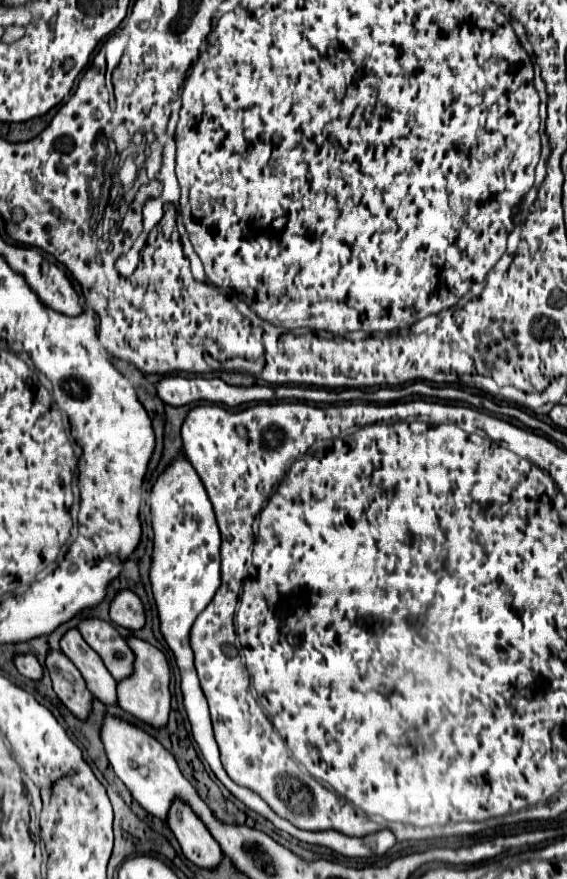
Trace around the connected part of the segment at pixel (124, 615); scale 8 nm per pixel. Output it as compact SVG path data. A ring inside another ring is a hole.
M121 591L111 603L111 621L129 631L139 631L145 627L145 607L143 601L133 591Z

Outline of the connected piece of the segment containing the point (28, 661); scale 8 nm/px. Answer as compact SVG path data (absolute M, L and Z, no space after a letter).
M27 653L27 655L17 655L17 657L15 657L15 667L19 669L21 675L25 675L25 677L29 677L29 679L33 679L33 681L39 681L39 679L43 677L43 667L39 665L37 657L31 655L31 653Z

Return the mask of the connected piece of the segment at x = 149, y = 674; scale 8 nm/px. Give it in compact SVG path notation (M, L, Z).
M131 637L127 639L127 643L135 651L135 675L131 675L131 679L125 679L117 685L119 705L123 711L151 725L153 729L163 729L169 721L169 711L171 711L171 691L169 691L171 675L169 675L167 659L157 647L153 647L147 641Z

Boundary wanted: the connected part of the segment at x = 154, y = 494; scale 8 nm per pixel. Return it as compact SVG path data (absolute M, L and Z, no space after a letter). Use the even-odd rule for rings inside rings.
M175 459L167 467L167 471L157 479L157 483L151 491L151 515L153 515L153 533L155 533L151 587L153 587L153 595L157 601L157 609L159 609L161 633L165 637L165 641L169 643L171 651L175 653L177 667L181 671L181 689L183 689L185 711L187 711L187 717L191 721L193 737L195 737L203 757L207 759L211 771L249 809L263 815L277 829L287 831L291 837L297 837L299 841L329 847L335 853L345 855L345 857L371 857L371 855L374 857L386 854L395 845L395 835L389 829L383 829L383 831L377 831L377 833L371 833L365 837L349 837L349 835L343 835L343 833L333 831L333 829L303 831L303 829L291 825L287 819L273 813L273 809L257 793L253 793L251 789L241 787L229 779L229 775L225 773L221 759L219 759L219 749L217 749L213 729L211 729L207 699L205 699L205 695L197 683L197 671L193 667L193 651L189 645L191 625L195 623L197 615L209 605L209 601L213 599L215 591L221 585L221 569L219 569L221 567L221 557L219 557L221 533L219 533L219 527L215 521L211 501L205 493L205 487L203 487L197 471L191 467L191 463L187 459Z

